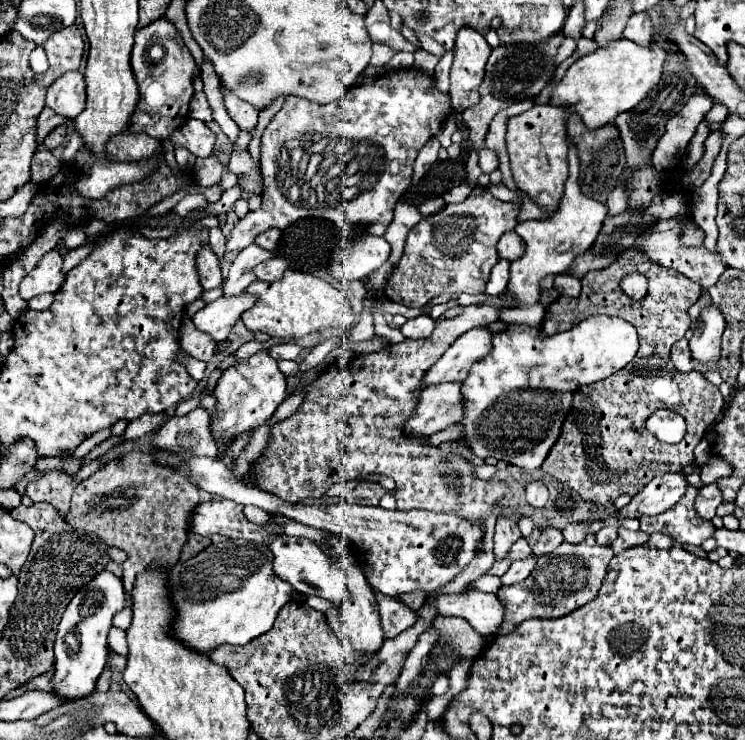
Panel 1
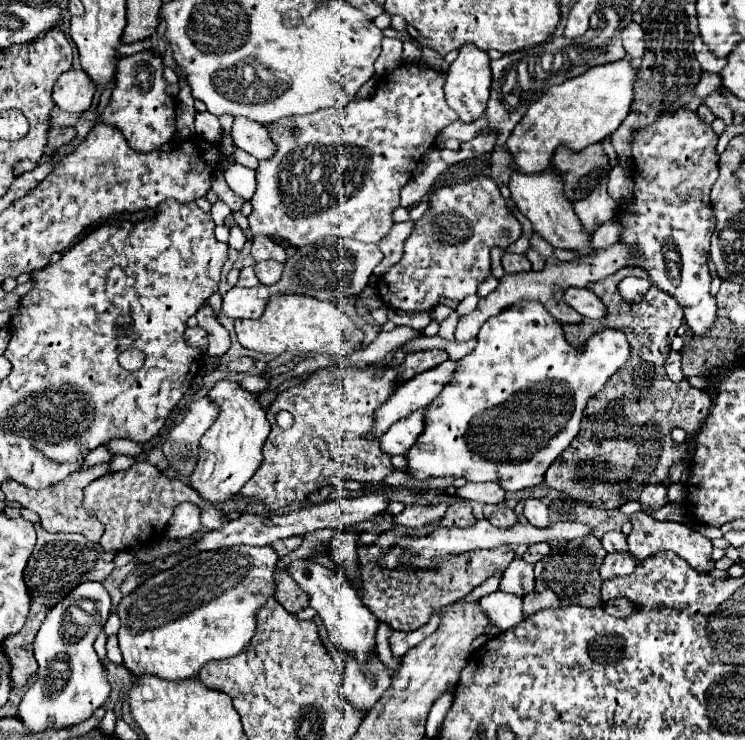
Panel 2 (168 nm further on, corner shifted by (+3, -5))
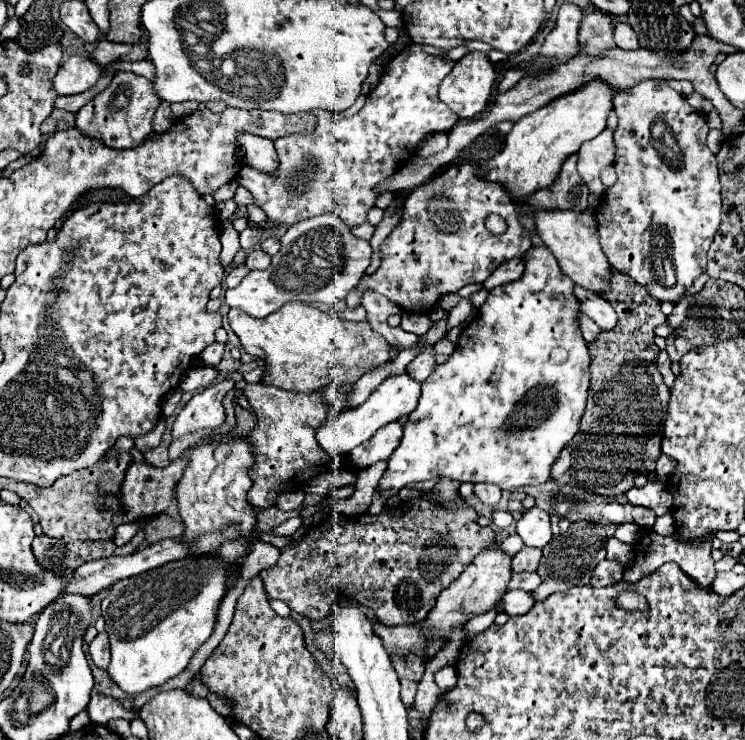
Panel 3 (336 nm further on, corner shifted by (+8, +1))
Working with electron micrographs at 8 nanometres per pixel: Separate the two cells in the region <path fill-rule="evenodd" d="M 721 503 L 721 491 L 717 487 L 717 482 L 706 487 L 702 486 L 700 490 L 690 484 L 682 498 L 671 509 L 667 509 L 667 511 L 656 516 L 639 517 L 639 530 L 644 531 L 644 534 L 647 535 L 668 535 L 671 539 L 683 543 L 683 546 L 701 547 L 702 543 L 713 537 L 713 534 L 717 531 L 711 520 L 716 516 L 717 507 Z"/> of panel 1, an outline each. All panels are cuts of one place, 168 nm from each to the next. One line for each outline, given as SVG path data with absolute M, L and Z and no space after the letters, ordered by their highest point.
M717 482L706 487L702 486L694 501L697 518L712 520L716 516L717 507L721 505L721 491Z
M688 485L684 495L671 509L656 516L639 517L639 530L644 534L664 534L684 545L701 547L717 531L711 520L697 518L694 501L698 490Z

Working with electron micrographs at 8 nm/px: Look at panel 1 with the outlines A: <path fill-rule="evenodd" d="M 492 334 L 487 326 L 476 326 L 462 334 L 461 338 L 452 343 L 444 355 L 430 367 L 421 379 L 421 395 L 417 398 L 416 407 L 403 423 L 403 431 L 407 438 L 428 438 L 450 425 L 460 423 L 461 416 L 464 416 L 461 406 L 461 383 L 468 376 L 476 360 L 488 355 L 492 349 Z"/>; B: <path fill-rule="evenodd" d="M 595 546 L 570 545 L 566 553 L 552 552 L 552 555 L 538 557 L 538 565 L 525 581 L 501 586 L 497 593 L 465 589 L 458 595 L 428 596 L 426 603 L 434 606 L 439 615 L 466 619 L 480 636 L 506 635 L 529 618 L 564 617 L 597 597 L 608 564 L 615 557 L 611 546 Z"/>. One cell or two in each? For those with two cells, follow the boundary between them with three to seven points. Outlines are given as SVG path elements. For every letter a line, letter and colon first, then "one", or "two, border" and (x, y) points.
A: two, border (460, 384), (454, 381), (441, 382), (421, 390)
B: two, border (497, 593), (497, 597), (503, 605), (504, 616), (495, 634)

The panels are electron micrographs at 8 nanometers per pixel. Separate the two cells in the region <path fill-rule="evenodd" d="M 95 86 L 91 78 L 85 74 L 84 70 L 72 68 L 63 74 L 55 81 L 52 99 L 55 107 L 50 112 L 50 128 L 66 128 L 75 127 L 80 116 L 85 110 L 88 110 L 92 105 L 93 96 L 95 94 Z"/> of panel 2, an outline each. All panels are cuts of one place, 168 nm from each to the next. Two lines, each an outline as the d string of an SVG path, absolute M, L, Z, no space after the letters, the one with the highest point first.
M72 68L55 81L52 99L61 111L83 113L92 105L95 90L84 70Z
M55 106L50 112L50 128L66 128L75 127L82 113L72 113L61 111L59 107Z

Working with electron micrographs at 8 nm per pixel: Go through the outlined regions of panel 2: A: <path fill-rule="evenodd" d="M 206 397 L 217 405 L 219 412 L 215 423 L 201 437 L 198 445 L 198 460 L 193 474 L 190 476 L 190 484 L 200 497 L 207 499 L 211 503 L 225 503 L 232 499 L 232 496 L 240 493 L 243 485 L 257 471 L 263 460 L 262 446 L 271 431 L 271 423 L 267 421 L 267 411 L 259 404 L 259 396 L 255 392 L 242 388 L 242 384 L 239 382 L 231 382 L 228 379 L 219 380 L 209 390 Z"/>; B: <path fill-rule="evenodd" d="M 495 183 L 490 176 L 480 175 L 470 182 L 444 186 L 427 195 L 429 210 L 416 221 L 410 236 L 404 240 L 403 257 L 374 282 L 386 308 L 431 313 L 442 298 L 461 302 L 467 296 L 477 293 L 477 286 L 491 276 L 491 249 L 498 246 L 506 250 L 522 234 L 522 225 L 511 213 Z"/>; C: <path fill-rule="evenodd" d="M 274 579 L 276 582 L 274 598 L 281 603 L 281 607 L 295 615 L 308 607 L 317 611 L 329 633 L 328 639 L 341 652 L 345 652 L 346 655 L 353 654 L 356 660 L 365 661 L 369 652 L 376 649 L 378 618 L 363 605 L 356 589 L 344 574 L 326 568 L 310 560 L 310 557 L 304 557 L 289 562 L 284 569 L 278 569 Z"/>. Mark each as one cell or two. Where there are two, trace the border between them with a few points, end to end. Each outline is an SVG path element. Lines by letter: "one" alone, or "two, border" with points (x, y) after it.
A: one
B: one
C: two, border (283, 570), (308, 597), (310, 606)

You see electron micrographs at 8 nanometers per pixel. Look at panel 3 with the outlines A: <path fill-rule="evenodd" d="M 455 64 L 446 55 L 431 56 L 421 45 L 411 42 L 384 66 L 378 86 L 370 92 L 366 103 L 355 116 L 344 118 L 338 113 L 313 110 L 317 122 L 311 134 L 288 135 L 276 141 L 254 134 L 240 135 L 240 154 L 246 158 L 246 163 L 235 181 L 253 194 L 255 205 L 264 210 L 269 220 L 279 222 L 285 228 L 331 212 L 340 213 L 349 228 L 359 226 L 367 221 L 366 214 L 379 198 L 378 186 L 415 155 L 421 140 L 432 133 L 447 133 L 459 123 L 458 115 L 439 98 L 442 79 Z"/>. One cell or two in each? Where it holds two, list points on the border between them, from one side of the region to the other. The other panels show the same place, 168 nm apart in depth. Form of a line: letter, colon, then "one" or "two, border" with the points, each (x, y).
A: two, border (274, 141), (273, 147), (278, 158), (275, 174), (260, 172), (245, 164)

